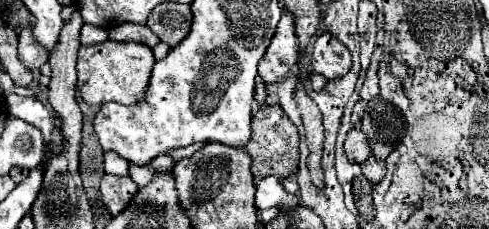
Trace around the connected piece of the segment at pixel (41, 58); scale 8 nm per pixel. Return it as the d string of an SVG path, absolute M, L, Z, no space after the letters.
M24 29L18 39L20 39L20 45L18 45L20 61L22 61L28 69L32 69L32 71L40 69L40 67L48 61L48 55L44 53L44 47L36 45L36 41L34 41L32 35L30 35L30 29Z

